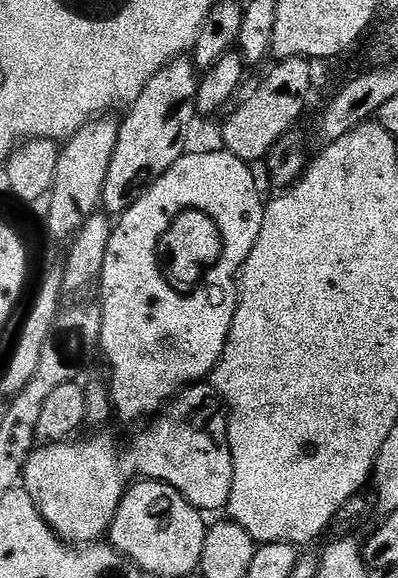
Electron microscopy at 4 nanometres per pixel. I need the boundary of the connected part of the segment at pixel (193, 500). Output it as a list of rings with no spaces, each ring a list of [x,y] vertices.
[[[197,383],[180,390],[132,441],[125,453],[119,453],[108,437],[92,435],[89,441],[53,441],[32,450],[24,464],[22,488],[34,499],[42,519],[62,540],[85,546],[99,542],[109,532],[120,500],[130,482],[136,478],[164,481],[174,487],[196,509],[205,515],[227,510],[234,483],[234,459],[228,442],[228,419],[222,408],[220,394],[208,383]]]

